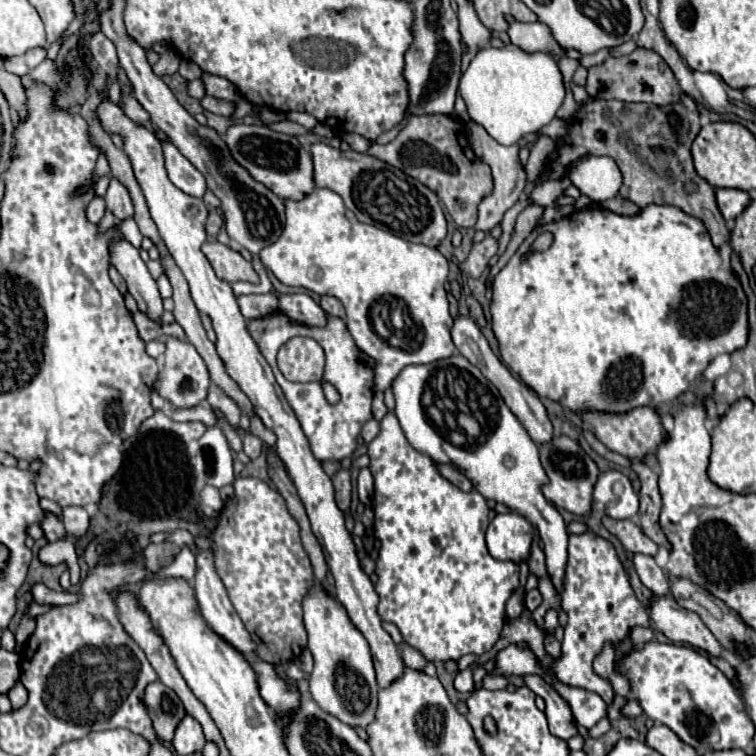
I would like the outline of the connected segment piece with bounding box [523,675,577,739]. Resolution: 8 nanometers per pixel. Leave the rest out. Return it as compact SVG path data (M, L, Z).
M525 675L523 679L536 695L544 699L544 712L551 735L557 735L559 739L569 739L569 737L577 735L577 731L573 727L573 715L571 715L567 703L559 697L559 693L538 675Z

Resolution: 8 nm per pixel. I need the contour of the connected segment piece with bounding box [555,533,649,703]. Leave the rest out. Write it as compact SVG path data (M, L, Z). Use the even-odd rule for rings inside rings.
M595 533L569 535L569 561L567 561L567 581L561 593L561 609L567 613L569 621L565 627L565 639L561 643L563 655L561 663L567 673L555 673L559 681L593 691L603 697L605 703L613 701L611 685L591 673L591 661L601 651L605 641L621 641L635 625L649 627L649 615L645 605L633 595L625 567L619 561L615 549L605 539Z

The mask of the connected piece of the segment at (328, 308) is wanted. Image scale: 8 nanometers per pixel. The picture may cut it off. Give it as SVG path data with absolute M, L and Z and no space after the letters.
M321 297L319 305L323 307L323 311L327 315L337 315L339 319L345 319L345 309L343 309L343 303L339 299L335 299L335 297Z

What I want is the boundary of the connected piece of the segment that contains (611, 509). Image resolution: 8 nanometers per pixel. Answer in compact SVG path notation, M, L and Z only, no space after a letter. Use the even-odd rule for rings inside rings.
M615 469L601 471L597 487L593 487L593 511L609 515L611 519L631 519L637 515L639 499L631 481Z

